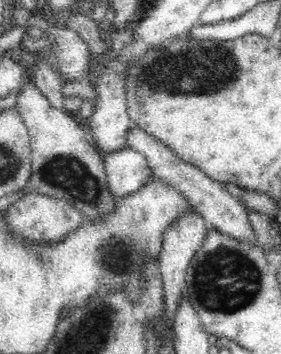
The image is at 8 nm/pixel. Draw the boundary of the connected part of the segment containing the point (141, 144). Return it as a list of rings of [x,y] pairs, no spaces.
[[[132,124],[131,129],[128,130],[126,141],[129,148],[134,148],[134,151],[139,151],[146,156],[148,166],[152,168],[155,177],[163,179],[174,189],[179,189],[183,196],[193,203],[193,207],[198,207],[198,211],[203,215],[210,227],[214,227],[236,240],[244,240],[248,244],[257,242],[256,234],[254,234],[254,230],[250,225],[246,210],[241,206],[237,197],[231,195],[224,188],[223,184],[210,179],[210,176],[200,171],[198,166],[184,162],[180,157],[174,155],[174,151],[164,146],[164,143],[158,142],[158,138],[148,135],[146,131],[135,124]]]

